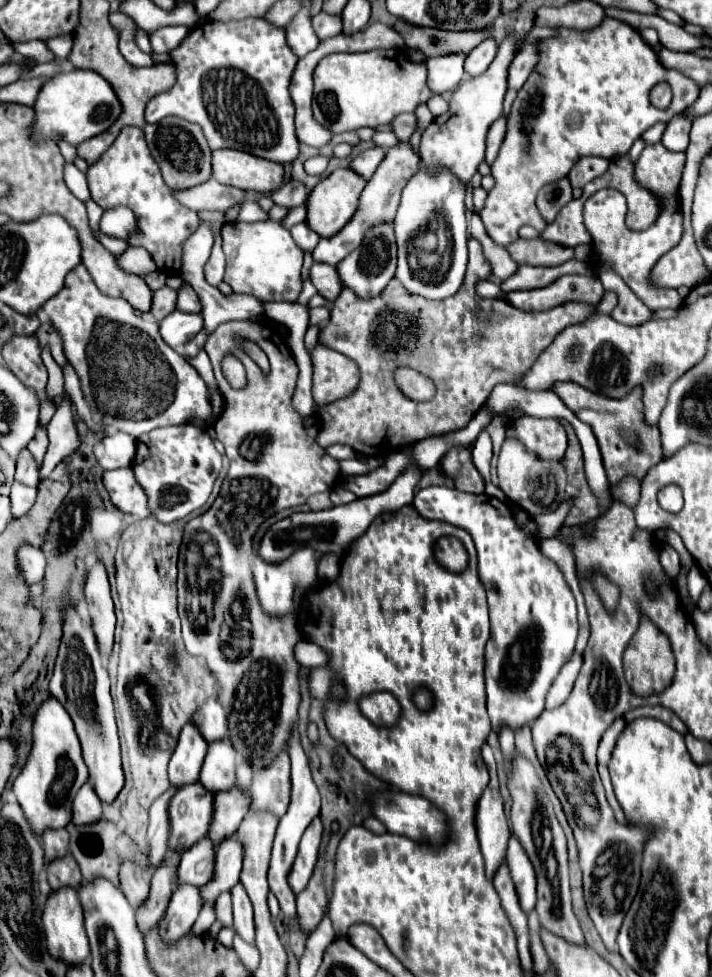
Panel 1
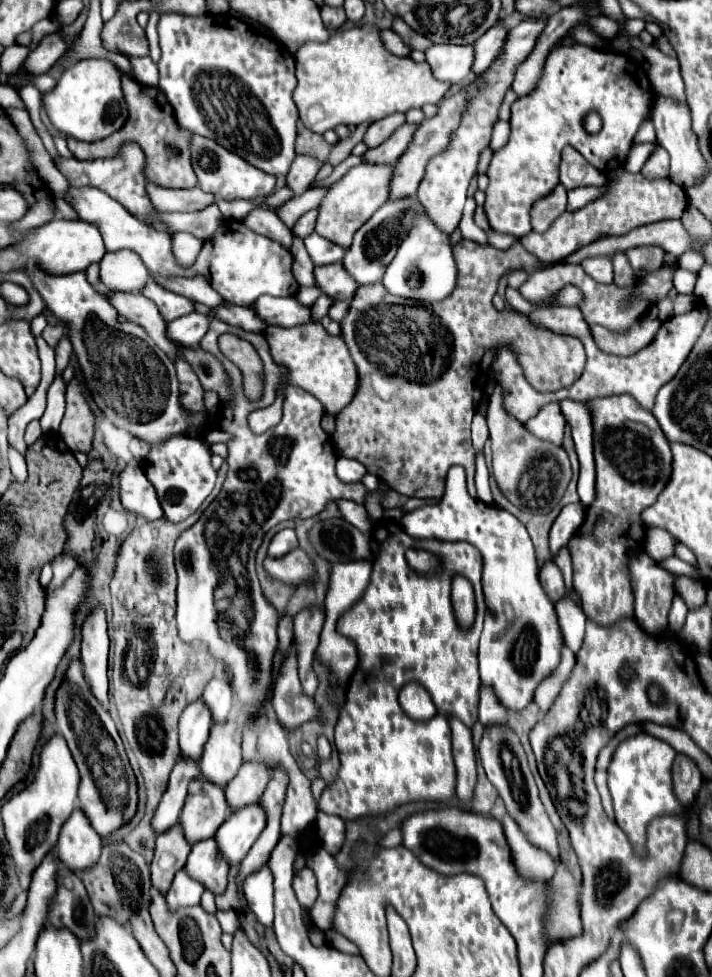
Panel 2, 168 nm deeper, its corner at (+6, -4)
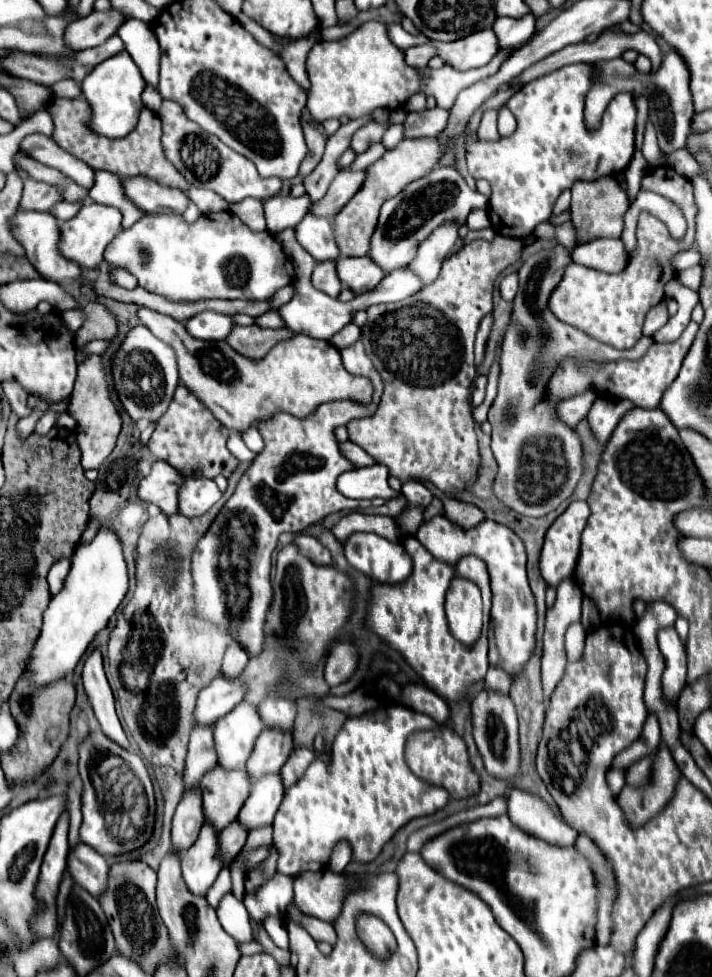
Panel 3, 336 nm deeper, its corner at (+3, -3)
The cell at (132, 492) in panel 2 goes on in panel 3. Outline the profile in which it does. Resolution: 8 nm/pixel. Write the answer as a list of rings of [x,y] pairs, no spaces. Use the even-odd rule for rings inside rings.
[[[155,462],[153,470],[139,484],[139,498],[151,504],[157,504],[165,514],[177,514],[177,492],[183,484],[181,474],[167,466],[167,462]]]

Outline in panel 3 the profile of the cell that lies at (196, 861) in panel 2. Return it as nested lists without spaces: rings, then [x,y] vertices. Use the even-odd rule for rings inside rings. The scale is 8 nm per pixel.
[[[233,822],[221,830],[219,840],[221,840],[221,852],[223,852],[225,862],[231,862],[231,858],[239,854],[239,850],[245,846],[247,834],[249,834],[247,828],[243,828],[239,822]]]

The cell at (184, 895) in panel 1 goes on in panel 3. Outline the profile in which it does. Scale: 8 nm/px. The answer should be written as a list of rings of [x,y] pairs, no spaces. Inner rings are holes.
[[[207,822],[203,824],[197,842],[181,856],[183,878],[193,894],[205,896],[223,866],[225,862],[219,850],[219,830]]]

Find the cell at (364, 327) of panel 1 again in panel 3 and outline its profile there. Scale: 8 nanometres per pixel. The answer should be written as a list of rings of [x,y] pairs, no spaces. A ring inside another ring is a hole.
[[[495,236],[493,240],[473,240],[463,246],[451,258],[443,262],[439,278],[409,296],[407,300],[383,306],[371,306],[367,310],[367,324],[363,326],[361,342],[379,370],[385,392],[379,402],[379,410],[373,418],[363,418],[349,422],[349,438],[359,444],[369,456],[379,464],[389,468],[391,476],[397,476],[401,482],[425,478],[433,482],[443,494],[459,494],[467,484],[475,480],[479,466],[477,436],[473,432],[473,418],[469,406],[469,388],[475,378],[475,360],[473,360],[473,342],[479,328],[479,322],[493,308],[493,282],[495,278],[513,262],[519,260],[523,242],[517,238]]]

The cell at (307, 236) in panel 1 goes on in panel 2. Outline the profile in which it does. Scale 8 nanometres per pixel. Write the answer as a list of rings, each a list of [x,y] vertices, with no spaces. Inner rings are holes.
[[[316,209],[304,213],[304,215],[296,221],[292,233],[294,233],[296,237],[300,237],[300,239],[306,239],[306,237],[314,231],[314,223],[316,223]]]

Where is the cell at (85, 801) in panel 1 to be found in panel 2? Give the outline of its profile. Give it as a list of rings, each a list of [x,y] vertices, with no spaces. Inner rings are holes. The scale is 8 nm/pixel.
[[[76,807],[60,831],[56,845],[60,861],[66,867],[72,867],[72,871],[92,867],[92,863],[96,863],[96,859],[100,857],[100,847],[100,835],[94,831],[84,811]]]

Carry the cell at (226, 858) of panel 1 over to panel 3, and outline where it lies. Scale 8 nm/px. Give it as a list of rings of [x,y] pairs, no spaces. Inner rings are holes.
[[[267,774],[259,778],[257,782],[253,782],[251,794],[245,806],[241,808],[241,814],[237,820],[243,822],[247,830],[255,830],[255,828],[271,824],[283,796],[285,796],[285,786],[279,774]]]

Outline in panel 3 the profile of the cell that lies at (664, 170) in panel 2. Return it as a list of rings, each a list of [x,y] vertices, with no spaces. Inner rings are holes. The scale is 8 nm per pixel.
[[[647,120],[647,128],[645,128],[645,142],[641,146],[641,152],[645,156],[645,160],[653,166],[661,166],[661,156],[659,156],[659,146],[657,146],[657,134],[655,134],[655,126],[651,120]]]

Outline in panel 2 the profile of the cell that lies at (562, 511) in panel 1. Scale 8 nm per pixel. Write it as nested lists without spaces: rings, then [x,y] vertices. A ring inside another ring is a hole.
[[[552,559],[544,561],[542,569],[540,569],[540,583],[544,587],[544,591],[548,593],[548,597],[552,601],[560,599],[560,595],[564,595],[564,581],[562,581],[562,571],[556,567],[556,563]]]

